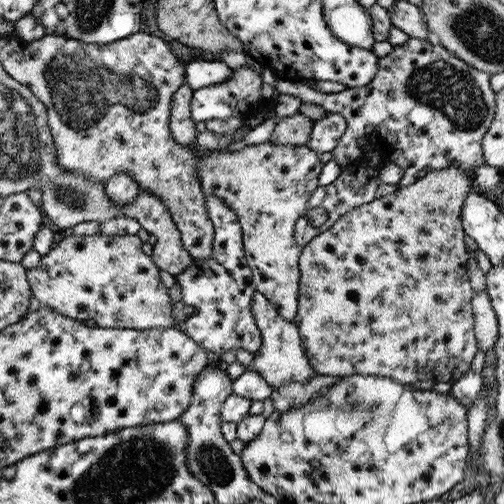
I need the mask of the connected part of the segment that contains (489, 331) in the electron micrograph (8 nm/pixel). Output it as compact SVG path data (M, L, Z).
M486 289L474 292L470 298L470 305L476 346L486 354L487 351L494 350L492 346L497 340L498 331L496 316L491 308Z

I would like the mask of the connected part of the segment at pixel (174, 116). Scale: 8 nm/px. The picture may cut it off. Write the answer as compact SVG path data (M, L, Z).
M184 83L171 98L168 126L171 139L198 156L196 171L202 193L220 198L229 211L235 213L255 290L273 305L279 316L292 322L296 313L300 253L300 246L293 238L294 227L302 222L304 211L307 210L306 199L317 186L317 176L323 164L320 155L305 145L277 146L269 142L234 151L191 146L198 132L190 117L192 92Z

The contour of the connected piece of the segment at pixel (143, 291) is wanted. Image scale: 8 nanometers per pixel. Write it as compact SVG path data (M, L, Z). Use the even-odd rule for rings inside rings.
M67 234L40 257L35 268L26 271L32 296L41 305L52 308L55 312L72 318L71 320L89 320L100 328L129 328L139 331L151 328L181 328L181 324L176 325L171 315L172 300L161 283L159 269L150 257L143 253L141 244L136 235Z

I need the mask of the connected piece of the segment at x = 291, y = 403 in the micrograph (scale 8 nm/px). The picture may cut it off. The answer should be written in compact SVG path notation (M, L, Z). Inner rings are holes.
M315 374L304 382L290 382L281 386L273 387L270 399L272 400L276 412L285 412L292 408L297 408L301 403L310 399L328 386L332 386L338 378L331 375Z

